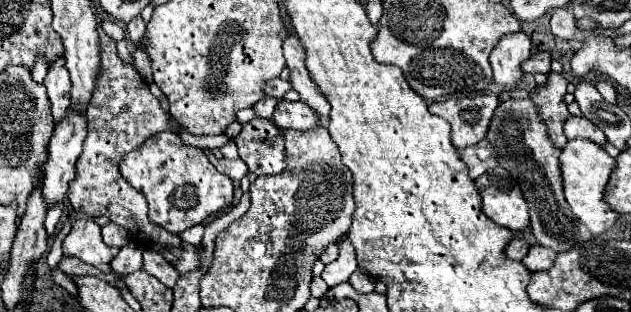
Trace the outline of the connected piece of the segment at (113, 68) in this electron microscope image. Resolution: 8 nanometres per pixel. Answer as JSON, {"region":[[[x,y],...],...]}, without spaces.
{"region":[[[98,28],[98,38],[102,56],[100,74],[96,78],[92,102],[86,108],[88,136],[84,140],[84,150],[76,162],[76,178],[70,184],[68,200],[76,212],[84,212],[88,216],[106,216],[114,224],[124,226],[140,248],[160,252],[180,274],[200,270],[202,246],[188,244],[180,236],[170,234],[162,226],[150,222],[146,198],[138,190],[132,190],[132,186],[118,172],[118,162],[122,154],[128,154],[142,146],[148,136],[170,130],[170,124],[168,112],[160,106],[158,98],[150,94],[148,84],[142,80],[142,76],[134,70],[134,66],[126,66],[118,58],[116,42],[102,28]]]}

